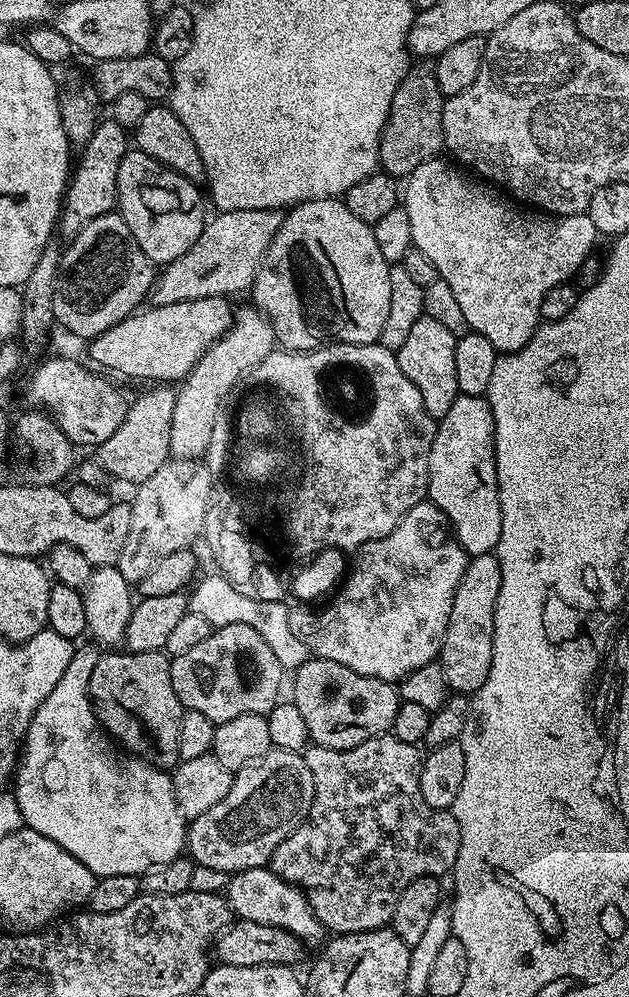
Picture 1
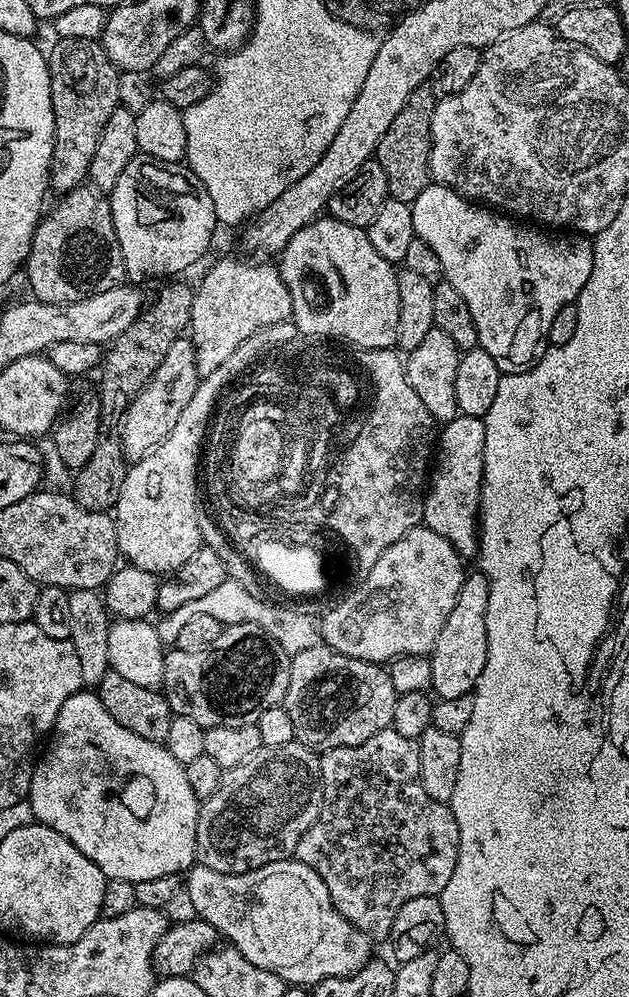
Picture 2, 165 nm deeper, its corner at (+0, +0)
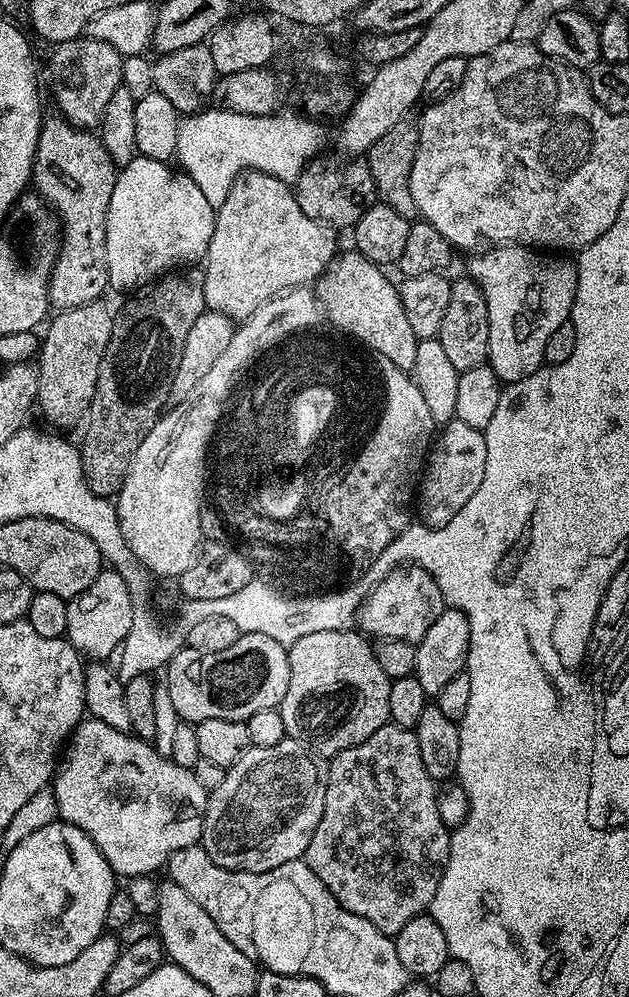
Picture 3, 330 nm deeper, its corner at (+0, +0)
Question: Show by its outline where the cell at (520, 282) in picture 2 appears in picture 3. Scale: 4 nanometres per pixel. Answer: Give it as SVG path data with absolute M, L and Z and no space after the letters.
M523 244L492 246L473 256L476 257L469 262L466 272L479 284L486 298L490 322L487 363L496 371L496 377L502 382L515 382L526 378L544 364L544 351L550 334L554 334L554 330L558 330L558 326L562 326L571 317L572 303L576 297L575 263L571 259L545 254Z

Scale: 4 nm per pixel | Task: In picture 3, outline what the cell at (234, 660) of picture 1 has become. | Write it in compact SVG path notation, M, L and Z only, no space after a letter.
M253 632L241 634L238 642L234 642L234 646L218 650L218 654L202 654L202 650L184 646L167 663L167 672L166 687L170 694L170 702L174 702L174 710L178 710L181 721L193 726L198 722L206 722L206 718L230 718L247 722L251 716L258 714L258 710L276 708L286 694L286 686L290 686L287 647L274 642L272 636Z

